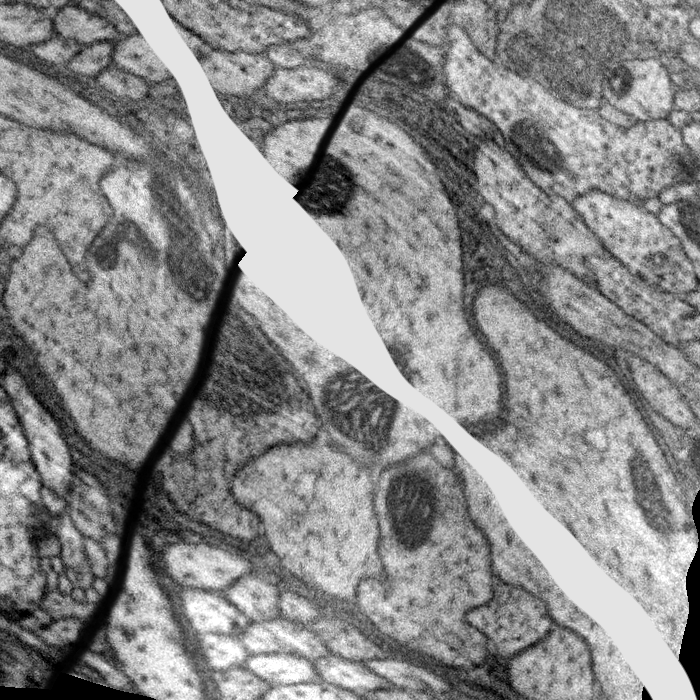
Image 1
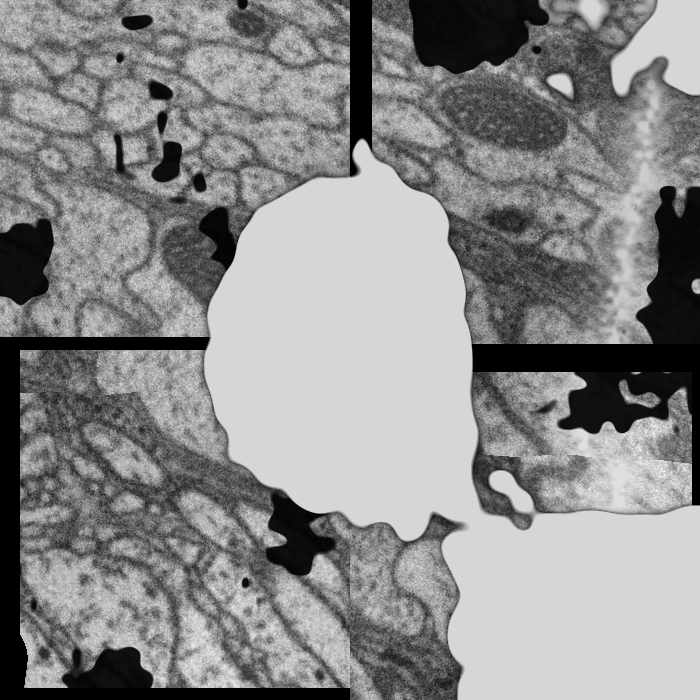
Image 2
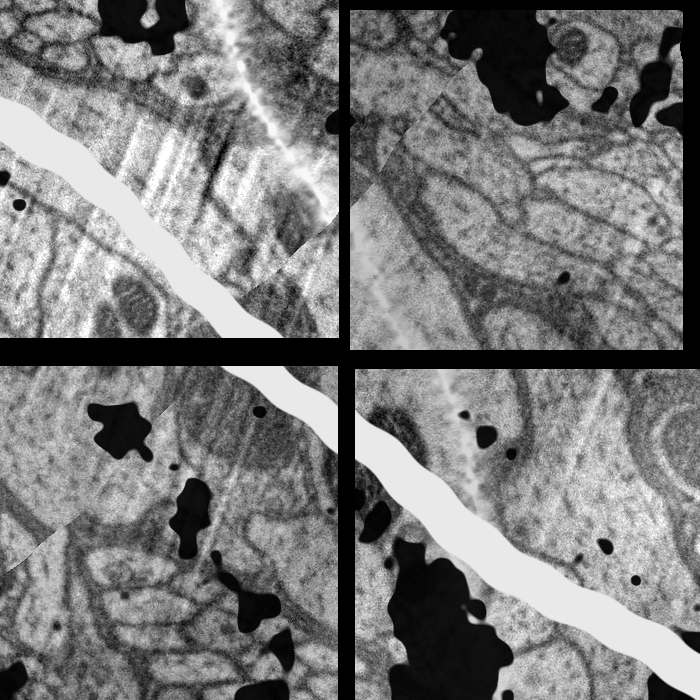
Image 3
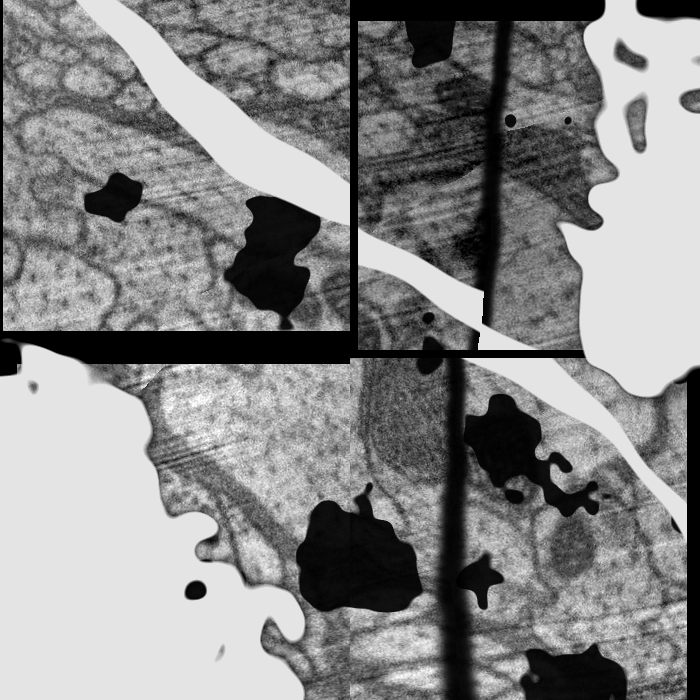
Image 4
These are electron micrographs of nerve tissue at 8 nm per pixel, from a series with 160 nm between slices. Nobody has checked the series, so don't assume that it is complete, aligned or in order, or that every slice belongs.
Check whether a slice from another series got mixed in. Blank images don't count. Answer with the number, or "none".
none

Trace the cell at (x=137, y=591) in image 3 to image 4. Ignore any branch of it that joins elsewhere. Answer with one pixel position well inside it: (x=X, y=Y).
(x=411, y=642)

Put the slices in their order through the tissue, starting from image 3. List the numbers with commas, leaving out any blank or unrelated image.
3, 4, 1, 2

